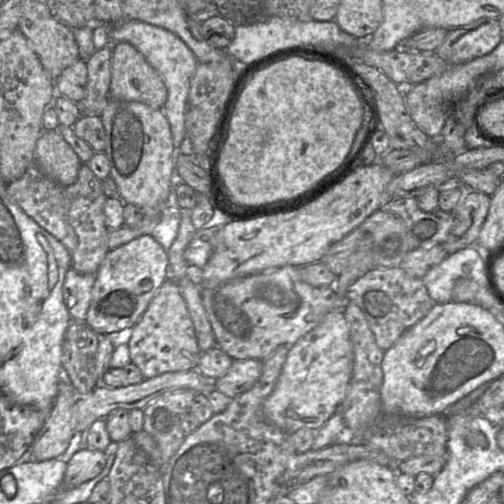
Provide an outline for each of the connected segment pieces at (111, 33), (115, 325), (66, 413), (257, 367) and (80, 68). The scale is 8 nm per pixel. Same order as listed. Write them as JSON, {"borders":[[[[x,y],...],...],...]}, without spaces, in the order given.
{"borders":[[[[125,21],[107,27],[107,37],[114,42],[127,42],[134,46],[147,62],[161,75],[168,91],[167,101],[162,108],[171,129],[177,150],[186,138],[186,102],[198,61],[191,49],[174,33],[141,21]]],[[[150,234],[111,249],[95,273],[85,323],[99,336],[123,336],[137,323],[152,298],[169,278],[169,257]]],[[[63,374],[52,409],[23,460],[45,461],[62,457],[74,435],[72,416],[76,400],[74,387]]],[[[233,360],[228,372],[215,381],[215,390],[233,399],[251,389],[260,378],[262,370],[262,360]]],[[[78,58],[55,80],[56,95],[79,103],[86,95],[87,74],[86,61]]]]}

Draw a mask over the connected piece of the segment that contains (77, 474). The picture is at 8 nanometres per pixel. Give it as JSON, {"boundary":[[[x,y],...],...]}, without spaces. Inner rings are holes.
{"boundary":[[[82,448],[67,461],[64,475],[64,486],[71,489],[96,477],[104,468],[107,460],[106,452]]]}

